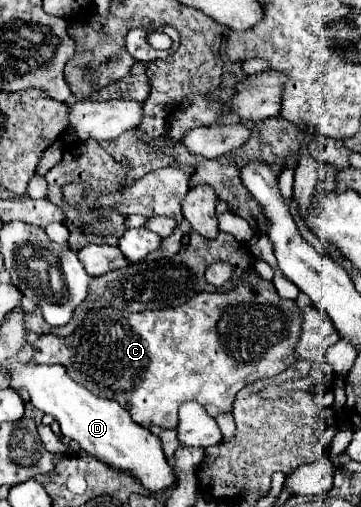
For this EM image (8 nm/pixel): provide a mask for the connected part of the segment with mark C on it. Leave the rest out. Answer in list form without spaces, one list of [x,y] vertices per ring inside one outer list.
[[[250,266],[242,280],[224,294],[198,292],[176,308],[144,310],[138,314],[102,308],[90,310],[82,324],[66,338],[44,334],[32,344],[36,364],[62,364],[72,380],[94,392],[96,396],[114,396],[118,404],[128,408],[134,422],[148,426],[150,422],[164,428],[176,428],[178,408],[188,400],[200,402],[206,412],[216,418],[232,412],[232,402],[240,388],[250,382],[274,378],[296,362],[294,348],[300,338],[302,318],[294,300],[282,300],[272,282],[260,278]]]

